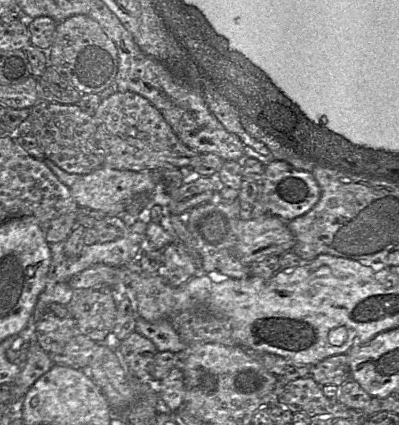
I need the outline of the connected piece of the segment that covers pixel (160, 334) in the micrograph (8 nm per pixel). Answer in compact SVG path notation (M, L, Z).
M138 317L135 331L151 340L159 352L170 351L175 354L188 348L172 327L170 319L151 323Z

